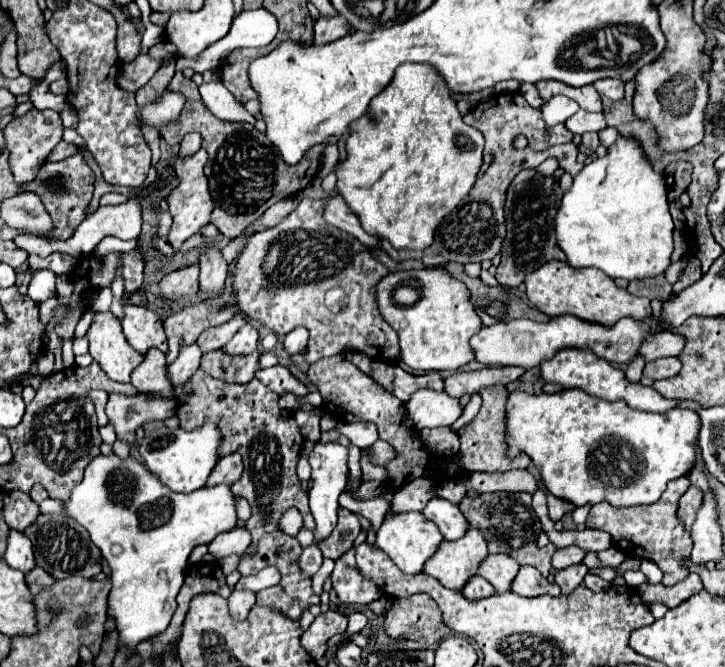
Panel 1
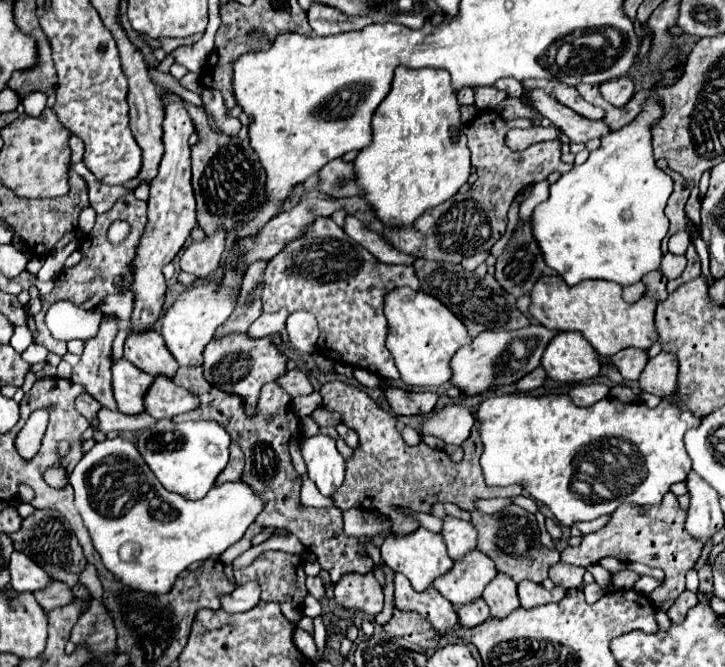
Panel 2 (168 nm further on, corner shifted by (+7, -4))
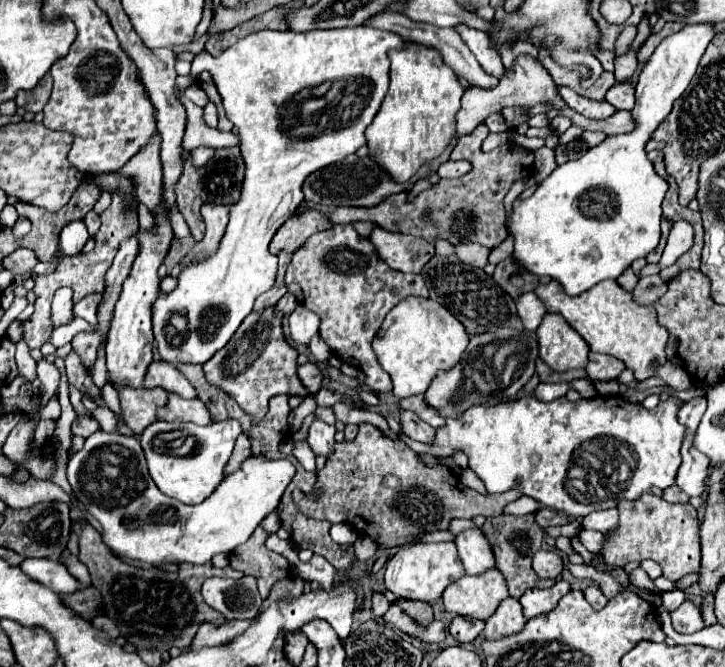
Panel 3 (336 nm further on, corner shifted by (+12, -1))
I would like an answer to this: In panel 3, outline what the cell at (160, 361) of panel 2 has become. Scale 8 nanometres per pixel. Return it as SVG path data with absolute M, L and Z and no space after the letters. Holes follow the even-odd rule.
M152 363L148 367L148 377L144 379L144 387L146 389L154 389L154 387L160 387L164 389L166 393L176 393L184 399L196 399L196 389L190 385L190 381L178 371L174 369L170 363Z

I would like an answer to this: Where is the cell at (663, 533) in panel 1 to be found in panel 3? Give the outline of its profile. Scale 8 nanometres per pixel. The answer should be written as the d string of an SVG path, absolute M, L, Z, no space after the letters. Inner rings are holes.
M644 493L636 501L620 501L620 529L606 537L602 557L608 565L624 567L630 561L652 559L656 561L664 577L678 581L684 575L696 573L700 569L700 537L698 537L698 519L696 509L690 503L672 505L662 497Z

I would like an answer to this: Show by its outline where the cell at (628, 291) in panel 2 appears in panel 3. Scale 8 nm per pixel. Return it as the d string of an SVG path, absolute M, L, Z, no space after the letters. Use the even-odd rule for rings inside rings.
M652 275L652 277L640 279L632 293L634 293L636 301L640 301L644 305L650 305L650 303L658 301L666 293L666 289L668 289L668 283L660 275Z

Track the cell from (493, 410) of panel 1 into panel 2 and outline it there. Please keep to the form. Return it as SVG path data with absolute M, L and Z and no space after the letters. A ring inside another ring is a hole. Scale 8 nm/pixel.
M331 380L323 384L319 392L323 396L323 408L331 412L337 410L343 418L343 424L355 428L361 438L361 446L355 448L353 458L347 460L345 482L333 494L335 506L341 510L349 510L355 506L371 512L381 512L393 520L395 534L405 534L419 524L395 512L393 506L407 506L415 512L429 512L433 502L453 502L465 510L473 510L473 500L477 498L507 498L523 492L521 484L511 484L505 488L485 484L479 466L483 444L477 424L471 428L471 436L463 444L463 460L461 464L457 464L444 450L432 449L423 442L419 446L407 446L395 428L397 418L385 412L361 388L345 384L341 380Z

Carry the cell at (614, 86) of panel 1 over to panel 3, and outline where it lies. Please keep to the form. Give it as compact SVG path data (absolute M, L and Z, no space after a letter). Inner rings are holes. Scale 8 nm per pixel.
M622 83L622 85L610 87L608 93L606 93L606 101L610 105L614 105L616 109L632 111L632 107L634 107L634 87L632 87L632 83Z

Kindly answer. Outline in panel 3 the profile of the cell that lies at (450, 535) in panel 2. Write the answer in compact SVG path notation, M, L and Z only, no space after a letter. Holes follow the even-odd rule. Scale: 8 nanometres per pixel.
M468 529L456 537L458 555L468 575L482 575L496 567L494 551L480 529Z

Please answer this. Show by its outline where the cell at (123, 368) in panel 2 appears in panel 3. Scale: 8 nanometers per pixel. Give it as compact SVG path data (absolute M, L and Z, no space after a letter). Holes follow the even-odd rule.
M120 389L120 405L126 425L140 435L158 419L158 409L168 403L168 393L162 389Z

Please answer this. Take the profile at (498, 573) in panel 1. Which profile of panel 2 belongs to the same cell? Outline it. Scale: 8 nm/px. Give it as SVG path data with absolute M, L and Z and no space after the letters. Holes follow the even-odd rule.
M499 572L483 592L485 602L491 608L493 618L503 618L515 608L519 608L519 598L517 598L517 584L513 582L511 576Z

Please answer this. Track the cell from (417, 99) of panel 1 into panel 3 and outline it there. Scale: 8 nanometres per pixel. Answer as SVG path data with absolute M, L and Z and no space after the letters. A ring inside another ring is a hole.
M404 41L404 47L388 51L388 57L392 61L390 89L372 125L366 129L366 139L370 157L388 169L394 181L408 181L418 167L436 159L454 137L454 117L460 111L466 89L434 47Z

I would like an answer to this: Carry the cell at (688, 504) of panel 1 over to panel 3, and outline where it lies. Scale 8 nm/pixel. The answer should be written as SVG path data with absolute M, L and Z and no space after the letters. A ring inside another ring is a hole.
M672 485L672 487L668 487L666 491L664 491L664 495L662 495L668 503L686 503L688 501L688 497L676 487L676 485Z

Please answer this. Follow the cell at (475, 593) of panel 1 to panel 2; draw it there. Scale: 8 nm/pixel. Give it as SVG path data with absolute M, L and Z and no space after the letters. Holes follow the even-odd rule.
M479 598L479 600L473 600L469 604L459 606L457 614L459 614L459 620L463 626L473 628L473 626L477 626L489 618L489 606L485 604L483 598Z

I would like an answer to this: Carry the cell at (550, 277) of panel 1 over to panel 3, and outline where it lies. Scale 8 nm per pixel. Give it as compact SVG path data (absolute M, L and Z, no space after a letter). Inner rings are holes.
M612 279L600 281L600 285L594 285L588 289L588 293L580 293L576 297L564 293L564 287L558 281L550 281L548 285L540 285L536 295L544 301L550 313L562 313L566 317L566 321L584 337L590 351L608 353L620 359L626 369L634 371L636 381L654 377L658 365L668 361L664 351L668 343L668 331L654 319L654 307L638 305L632 299L632 293L624 291Z

